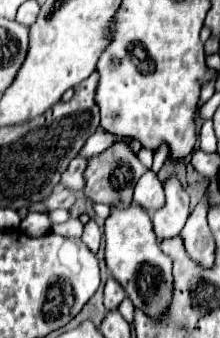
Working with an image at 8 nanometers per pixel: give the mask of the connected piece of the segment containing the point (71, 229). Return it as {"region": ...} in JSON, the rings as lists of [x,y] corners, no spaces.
{"region":[[[70,219],[70,221],[62,223],[62,225],[54,225],[54,227],[52,227],[52,231],[54,231],[56,235],[74,237],[74,239],[82,237],[82,229],[84,229],[84,225],[80,223],[80,219]]]}

